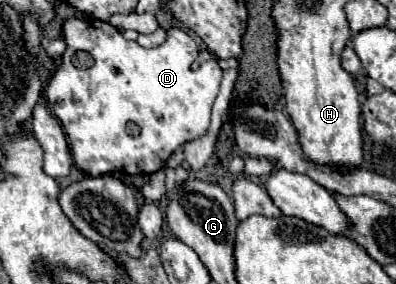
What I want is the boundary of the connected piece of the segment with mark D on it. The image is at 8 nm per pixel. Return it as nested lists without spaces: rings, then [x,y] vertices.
[[[71,18],[63,22],[63,38],[67,42],[67,50],[49,82],[47,100],[67,134],[75,166],[85,174],[103,176],[117,170],[127,174],[151,174],[165,166],[177,146],[207,132],[223,70],[217,60],[207,62],[207,68],[191,70],[191,64],[199,54],[199,46],[185,30],[177,26],[169,28],[165,42],[147,50],[137,42],[125,40],[109,22]]]

